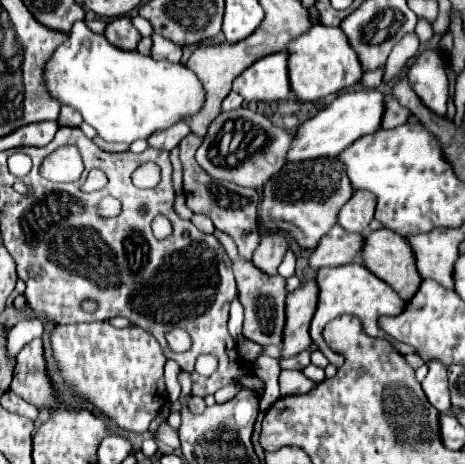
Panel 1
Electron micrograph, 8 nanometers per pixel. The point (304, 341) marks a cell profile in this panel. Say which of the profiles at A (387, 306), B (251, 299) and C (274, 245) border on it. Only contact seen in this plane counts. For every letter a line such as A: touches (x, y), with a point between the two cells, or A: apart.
A: touches (314, 312)
B: touches (284, 320)
C: apart

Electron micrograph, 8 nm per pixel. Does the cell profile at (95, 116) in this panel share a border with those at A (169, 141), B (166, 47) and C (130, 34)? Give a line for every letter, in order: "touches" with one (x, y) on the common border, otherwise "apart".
A: touches (164, 128)
B: touches (162, 60)
C: touches (115, 45)

